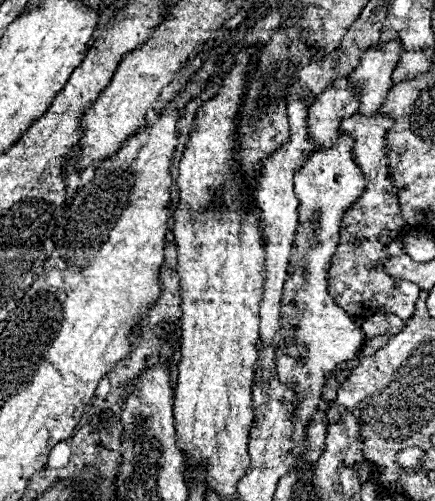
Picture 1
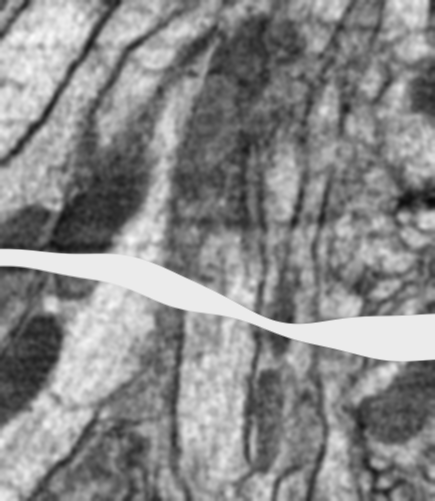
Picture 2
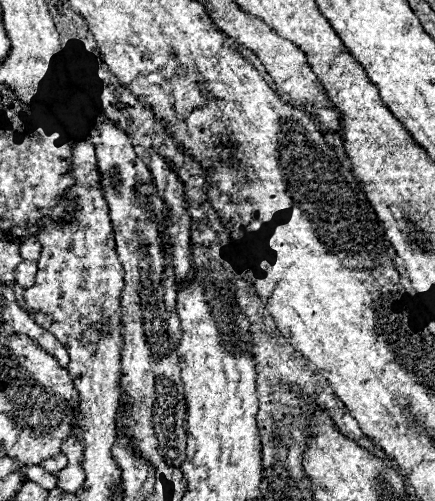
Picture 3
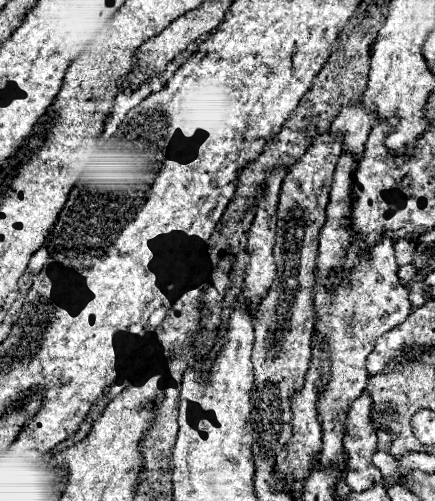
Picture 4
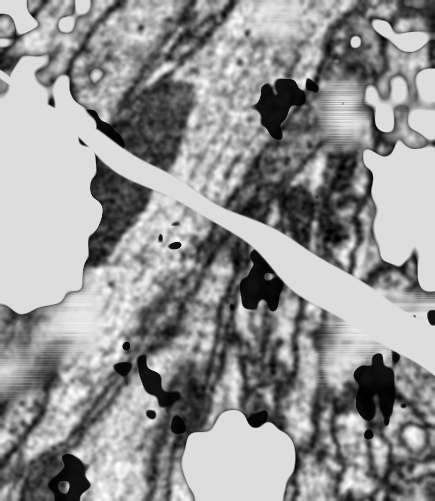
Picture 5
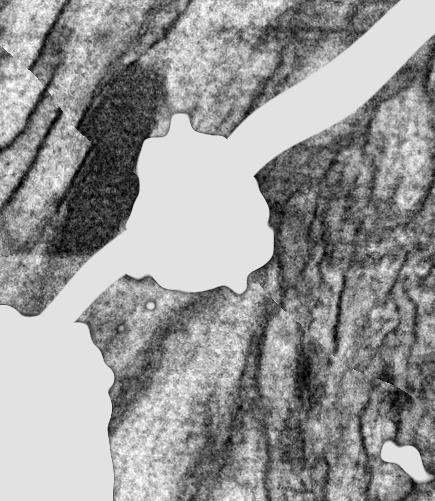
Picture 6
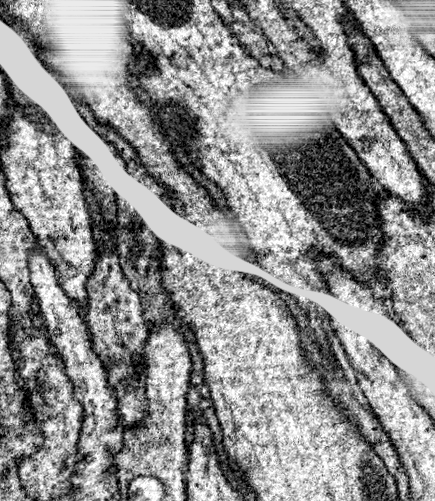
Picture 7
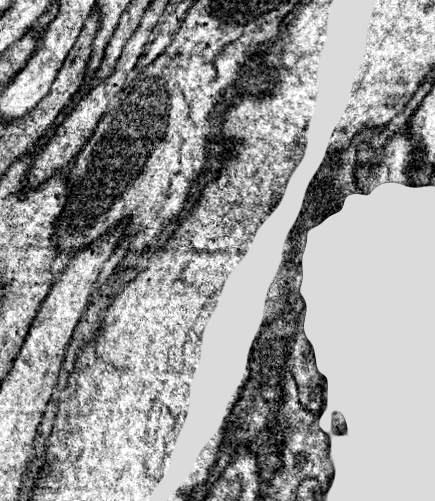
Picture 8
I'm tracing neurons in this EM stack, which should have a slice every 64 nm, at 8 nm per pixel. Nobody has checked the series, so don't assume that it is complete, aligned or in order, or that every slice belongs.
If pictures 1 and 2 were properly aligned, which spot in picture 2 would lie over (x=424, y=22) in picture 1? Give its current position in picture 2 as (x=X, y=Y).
(x=426, y=3)

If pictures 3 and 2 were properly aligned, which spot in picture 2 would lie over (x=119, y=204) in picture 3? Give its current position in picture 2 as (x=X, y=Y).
(x=318, y=177)

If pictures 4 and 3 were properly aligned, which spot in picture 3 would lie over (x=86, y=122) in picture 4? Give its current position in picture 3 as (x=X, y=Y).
(x=348, y=122)

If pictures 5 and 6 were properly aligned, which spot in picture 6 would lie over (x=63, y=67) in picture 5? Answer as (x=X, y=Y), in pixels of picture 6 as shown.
(x=37, y=43)

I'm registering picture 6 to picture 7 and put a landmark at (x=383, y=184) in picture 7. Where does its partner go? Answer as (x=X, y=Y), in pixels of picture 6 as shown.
(x=60, y=190)

